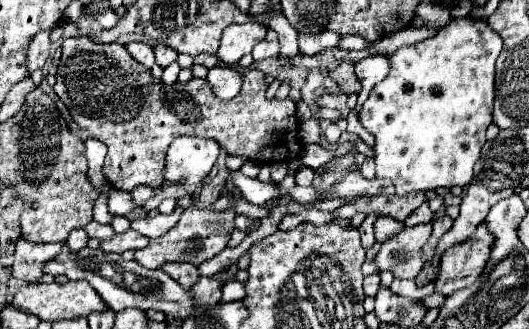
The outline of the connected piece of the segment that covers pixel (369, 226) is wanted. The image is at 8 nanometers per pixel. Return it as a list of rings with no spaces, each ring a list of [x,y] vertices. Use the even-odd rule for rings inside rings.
[[[370,214],[366,217],[364,222],[358,227],[358,231],[360,234],[360,240],[363,248],[365,250],[369,249],[375,243],[374,236],[374,223],[380,217],[379,214]]]

